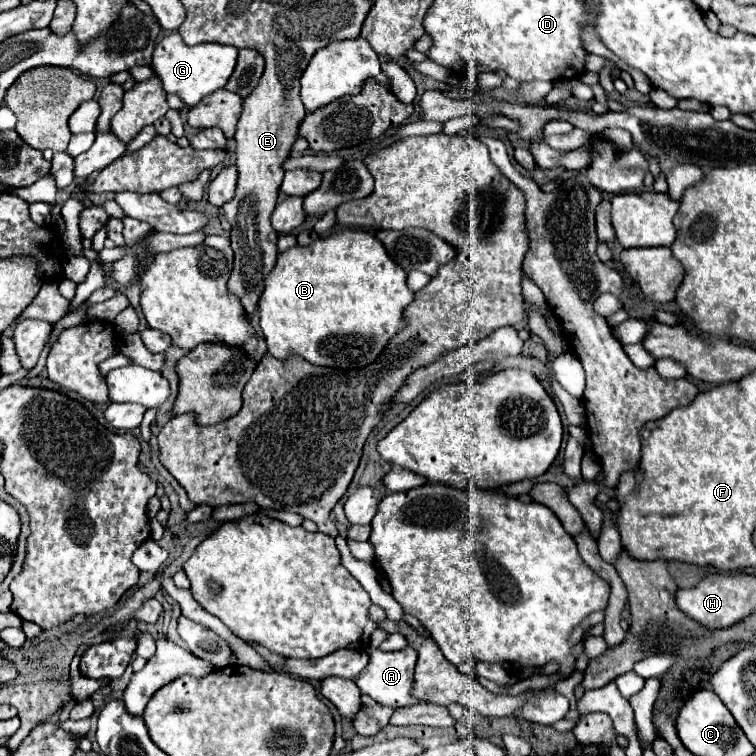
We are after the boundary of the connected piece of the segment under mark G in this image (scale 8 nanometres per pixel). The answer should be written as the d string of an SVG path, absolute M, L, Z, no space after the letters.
M172 32L156 44L152 54L152 70L164 82L166 92L178 94L188 106L194 106L204 96L212 94L214 90L222 88L228 82L228 76L232 74L232 68L236 66L236 58L238 58L238 50L232 46L214 44L214 42L186 46L180 34Z

